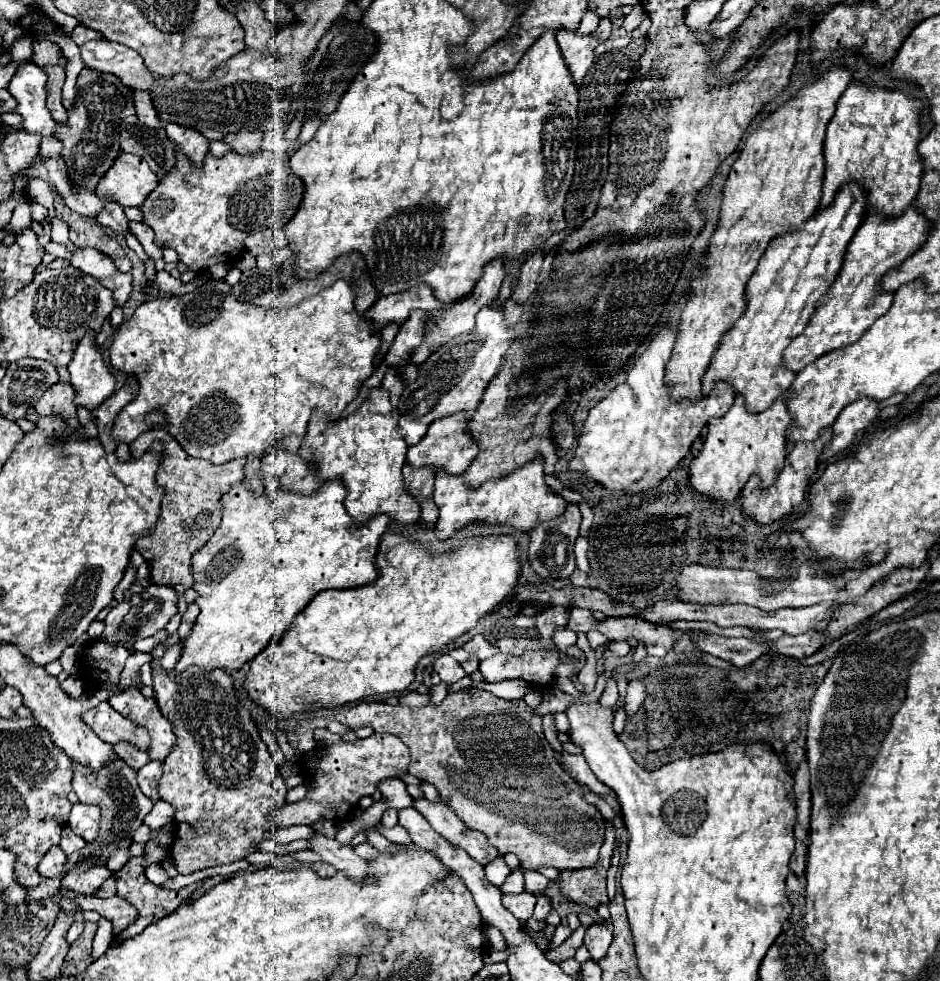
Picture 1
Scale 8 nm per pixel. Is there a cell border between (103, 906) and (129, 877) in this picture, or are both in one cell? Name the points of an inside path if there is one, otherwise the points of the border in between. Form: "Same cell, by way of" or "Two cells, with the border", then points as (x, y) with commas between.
Two cells, with the border (114, 934), (126, 929), (137, 917), (136, 908), (125, 899), (116, 896)

